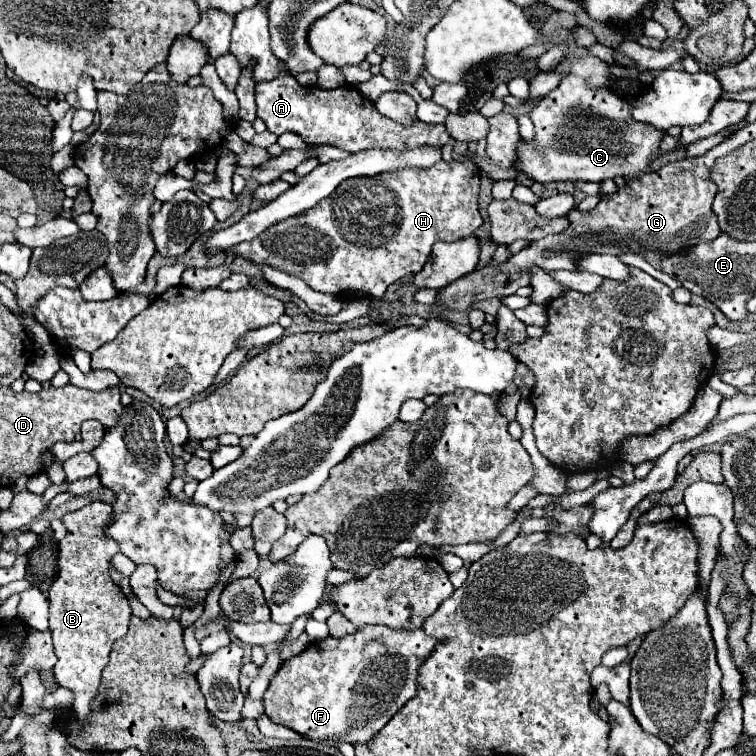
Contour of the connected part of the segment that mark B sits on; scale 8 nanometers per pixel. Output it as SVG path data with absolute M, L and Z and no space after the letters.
M94 501L60 519L68 533L58 543L58 575L48 589L50 631L58 657L52 671L56 683L74 693L72 709L80 721L86 721L90 715L90 701L100 687L102 669L108 665L112 643L126 635L132 615L128 599L120 595L120 587L112 583L108 571L110 559L118 553L116 543L104 535L110 513L110 505Z

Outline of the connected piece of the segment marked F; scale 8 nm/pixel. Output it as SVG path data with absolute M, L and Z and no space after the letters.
M380 625L362 627L356 633L340 639L326 637L312 643L300 655L282 663L278 673L270 679L268 689L264 691L264 711L274 723L296 731L306 739L320 743L346 741L352 745L366 745L400 711L400 707L412 699L412 695L416 695L418 667L432 653L434 645L436 641L422 629L392 631Z

